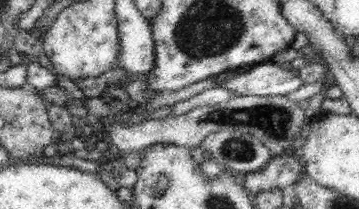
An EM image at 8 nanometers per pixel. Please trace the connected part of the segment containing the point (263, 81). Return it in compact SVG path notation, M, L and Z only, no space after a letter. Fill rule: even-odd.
M274 62L253 65L244 73L229 78L224 87L242 96L286 95L303 83L298 70L287 71Z

